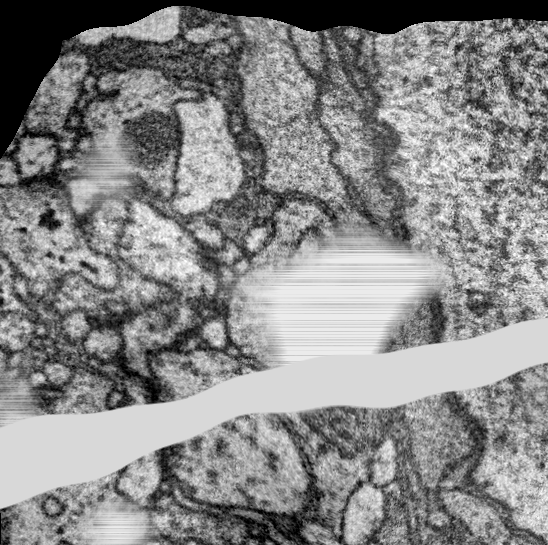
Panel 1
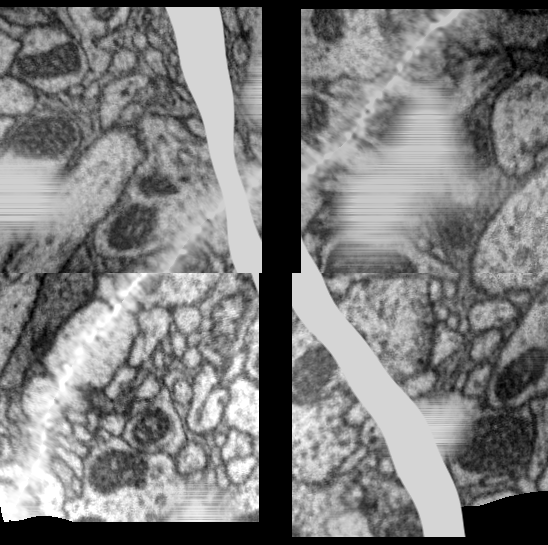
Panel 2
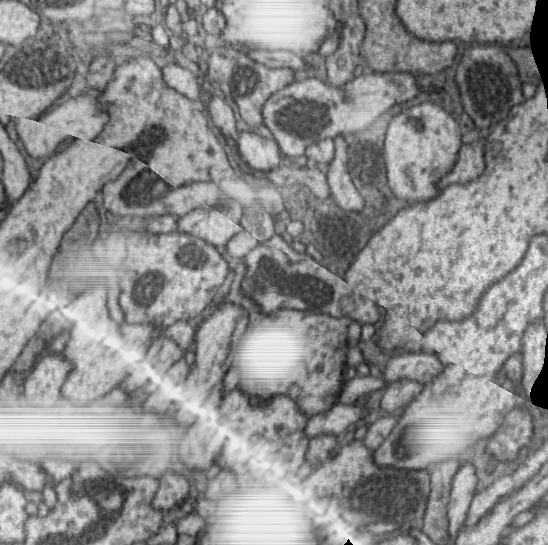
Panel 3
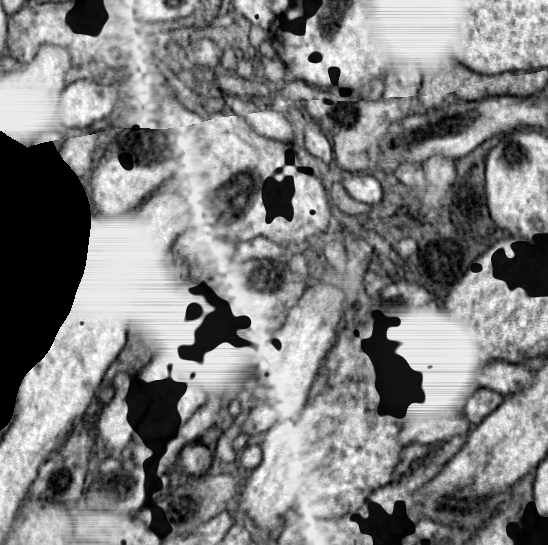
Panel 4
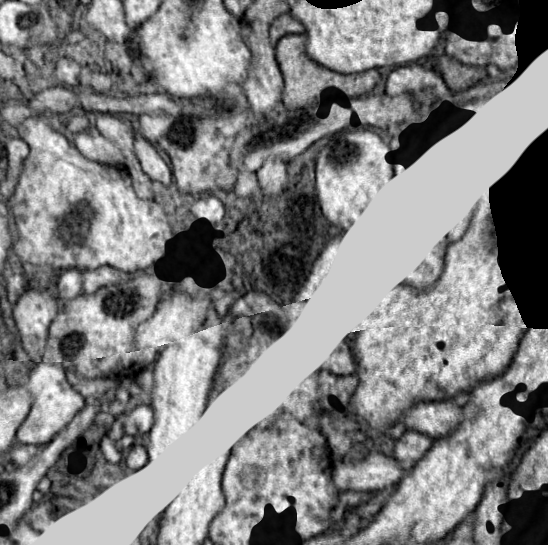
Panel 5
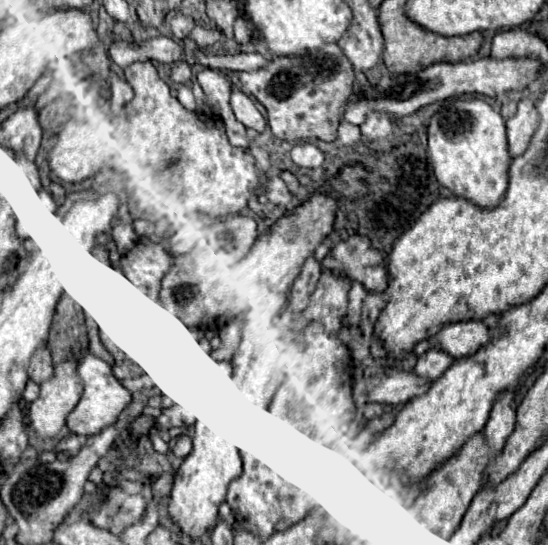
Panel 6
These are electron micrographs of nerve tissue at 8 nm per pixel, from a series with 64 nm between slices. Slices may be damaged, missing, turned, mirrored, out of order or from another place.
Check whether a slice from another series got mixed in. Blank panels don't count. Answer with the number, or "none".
1

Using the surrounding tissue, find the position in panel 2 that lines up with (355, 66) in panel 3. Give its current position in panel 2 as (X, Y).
(447, 52)

